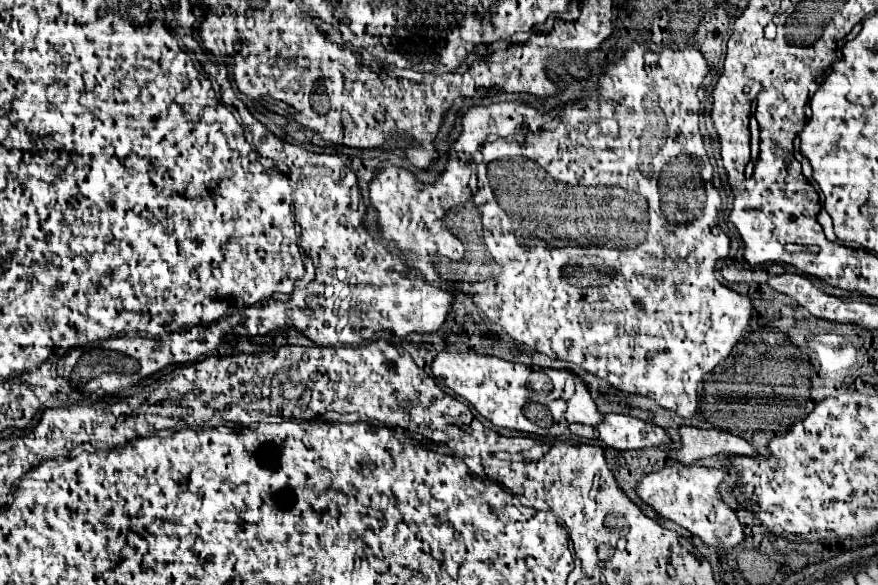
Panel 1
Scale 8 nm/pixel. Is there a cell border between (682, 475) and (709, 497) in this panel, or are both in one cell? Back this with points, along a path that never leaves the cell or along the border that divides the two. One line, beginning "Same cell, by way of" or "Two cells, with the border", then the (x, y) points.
Same cell, by way of (699, 482)

